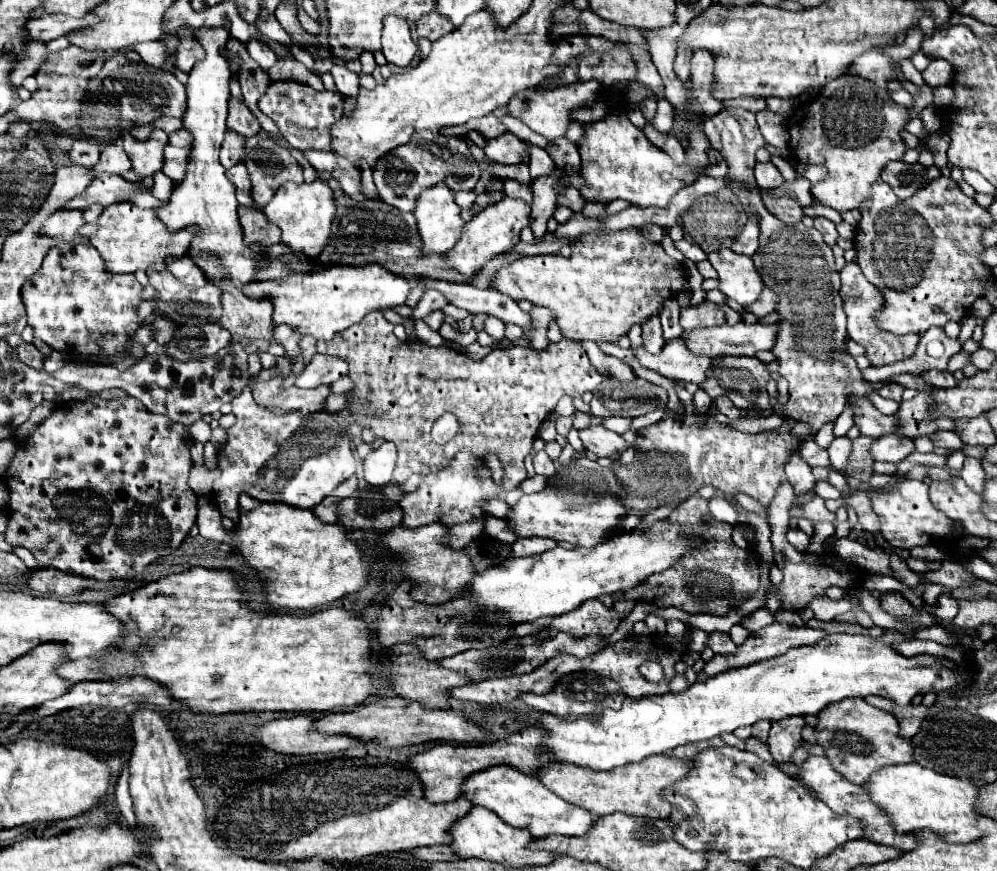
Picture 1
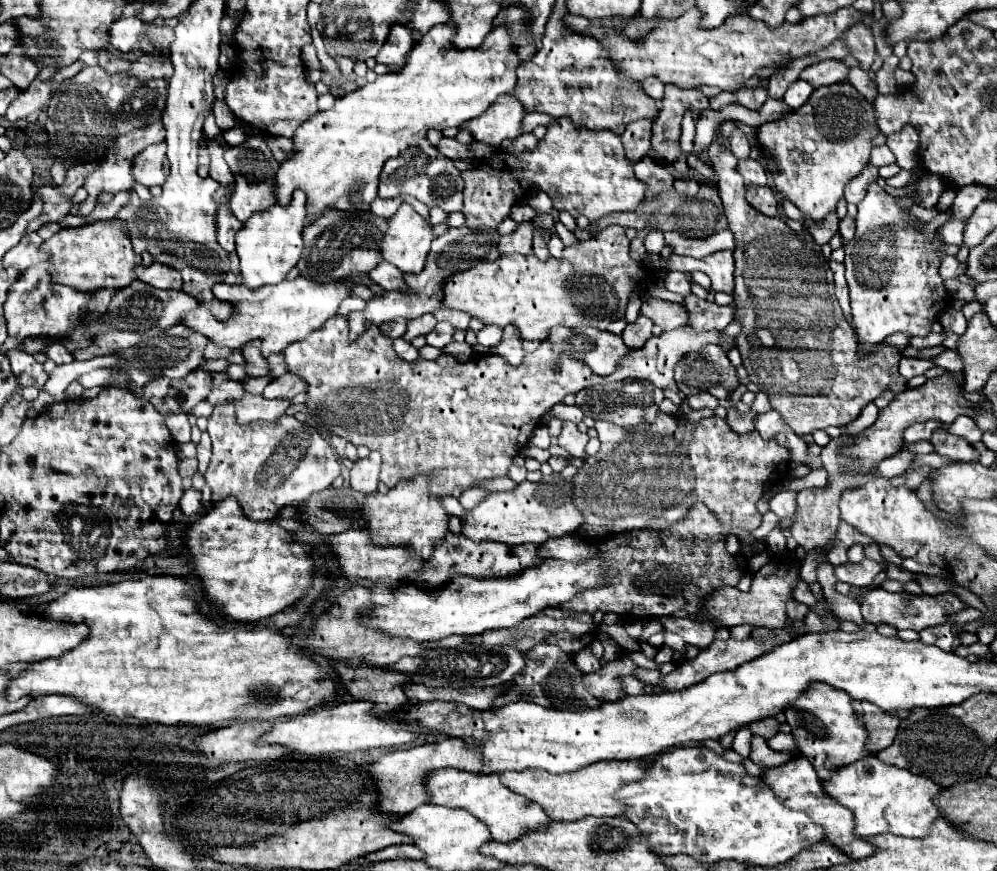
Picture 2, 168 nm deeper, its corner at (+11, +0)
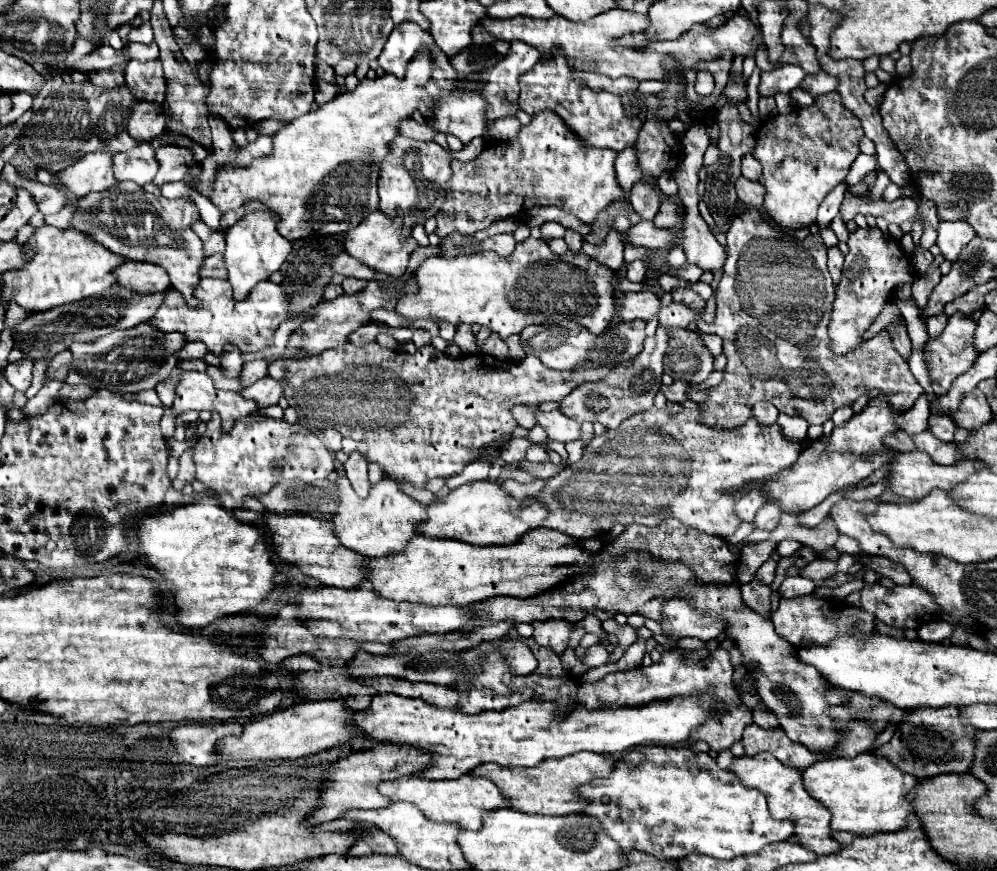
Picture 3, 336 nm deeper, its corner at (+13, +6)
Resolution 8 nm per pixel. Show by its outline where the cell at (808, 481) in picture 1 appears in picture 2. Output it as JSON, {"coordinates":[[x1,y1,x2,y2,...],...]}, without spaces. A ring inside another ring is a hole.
{"coordinates":[[782,490,778,492,776,496,770,498,770,510,780,518,792,518,794,516,794,498,796,498,796,492,792,490]]}

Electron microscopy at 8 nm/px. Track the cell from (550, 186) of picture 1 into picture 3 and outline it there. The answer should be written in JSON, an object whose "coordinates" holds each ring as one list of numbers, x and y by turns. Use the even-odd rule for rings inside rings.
{"coordinates":[[496,234,492,238,486,238,480,250,492,250,492,252,498,252,500,256,508,256,514,252,514,248,516,248,514,234]]}

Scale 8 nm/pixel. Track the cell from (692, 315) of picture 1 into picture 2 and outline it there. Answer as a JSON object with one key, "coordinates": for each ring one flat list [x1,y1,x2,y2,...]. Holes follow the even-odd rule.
{"coordinates":[[658,298,644,300,642,308,640,308,640,314,650,318,662,330,674,330,678,326,684,326,686,320,688,320,686,310,680,304,658,300]]}

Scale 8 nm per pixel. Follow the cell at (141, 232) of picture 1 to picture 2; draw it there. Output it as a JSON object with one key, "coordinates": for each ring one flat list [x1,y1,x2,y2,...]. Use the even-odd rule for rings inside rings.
{"coordinates":[[100,220,96,224,64,228,52,238,42,242,42,250,50,254,50,276,52,282,72,286,74,290,94,292,100,288,124,288,134,280,136,266,152,264,148,252,136,254,130,238,126,236,126,222,122,220]]}

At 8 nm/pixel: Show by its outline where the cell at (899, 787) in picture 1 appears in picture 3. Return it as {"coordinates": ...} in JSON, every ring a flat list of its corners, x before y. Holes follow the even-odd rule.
{"coordinates":[[864,752,854,758,828,758,818,760,806,770,802,770,804,788,812,798,820,800,830,808,832,830,844,830,852,834,872,834,872,832,890,832,902,830,908,824,908,814,914,812,914,806,908,794,916,788,918,778,902,772,888,760]]}

